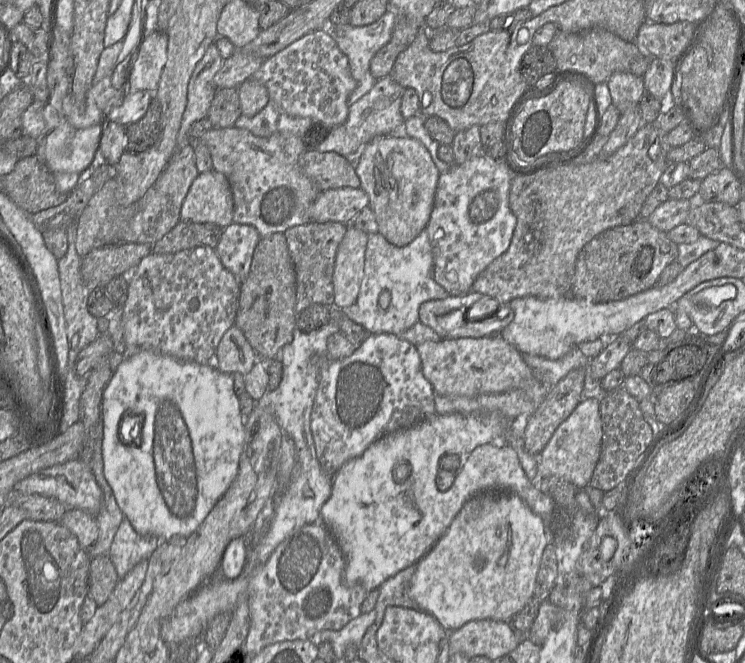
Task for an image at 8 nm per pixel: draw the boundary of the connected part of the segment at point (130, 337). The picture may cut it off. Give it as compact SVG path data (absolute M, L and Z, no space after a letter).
M197 247L171 254L152 252L140 261L128 277L127 299L120 307L127 356L148 349L181 361L214 364L221 338L235 325L240 295L240 282L223 266L216 251L210 247Z

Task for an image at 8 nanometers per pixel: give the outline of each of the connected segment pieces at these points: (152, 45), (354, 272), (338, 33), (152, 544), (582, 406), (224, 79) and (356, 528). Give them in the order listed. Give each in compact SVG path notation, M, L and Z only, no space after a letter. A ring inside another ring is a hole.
M155 30L142 39L134 57L127 92L157 91L167 61L167 49L165 31Z
M353 224L347 225L337 250L333 273L333 306L338 309L351 306L357 300L364 276L367 240L367 233Z
M388 9L381 18L366 26L352 26L349 23L344 25L328 25L330 35L337 43L339 49L348 58L352 77L357 84L349 97L349 106L368 93L374 86L376 79L370 72L370 63L375 54L390 42L395 23L395 12Z
M124 518L108 551L108 557L115 567L118 581L123 579L137 563L148 560L160 541L156 537L140 535Z
M596 399L582 400L555 430L538 457L540 476L554 476L572 483L577 489L589 485L601 453L602 420L600 402Z
M240 50L225 59L222 67L214 76L217 89L237 88L242 82L252 77L265 59L247 55Z
M459 413L439 415L435 414L432 417L422 421L408 429L403 429L389 434L370 447L360 456L348 461L344 464L332 477L332 491L330 498L324 503L321 508L321 522L331 531L336 538L346 560L344 569L344 582L348 586L361 585L368 592L373 589L379 589L381 584L388 578L396 575L400 571L415 565L423 558L445 535L450 525L462 510L463 506L472 497L488 492L510 492L519 496L523 502L536 514L541 516L545 526L550 527L553 531L556 528L556 504L550 495L543 493L537 486L536 482L532 482L526 476L519 462L515 450L507 444L510 440L510 424L511 420L506 419L500 414L488 415L462 415ZM445 454L455 454L460 457L465 457L459 472L456 474L455 481L448 491L440 492L436 487L436 476L439 468L439 459Z

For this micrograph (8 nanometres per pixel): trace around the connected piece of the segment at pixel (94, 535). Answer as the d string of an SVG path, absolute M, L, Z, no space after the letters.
M67 509L60 523L76 537L84 552L91 552L97 542L99 532L95 516L81 509Z

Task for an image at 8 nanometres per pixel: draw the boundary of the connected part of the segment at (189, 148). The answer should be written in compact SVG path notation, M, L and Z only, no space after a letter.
M193 142L176 150L168 165L148 191L136 202L123 206L116 200L117 181L107 181L86 205L76 224L76 251L84 257L92 250L121 243L153 245L180 222L183 201L199 175Z

